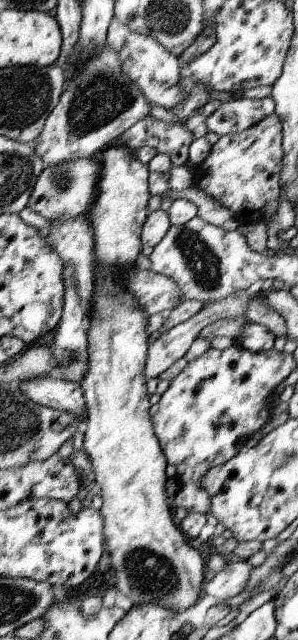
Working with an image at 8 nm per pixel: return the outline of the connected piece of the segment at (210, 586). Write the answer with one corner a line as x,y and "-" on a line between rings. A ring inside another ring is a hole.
237,558
233,562
227,562
227,566
223,568
223,572
215,574
207,584
203,584
203,596
213,596
219,602
223,602
225,598
237,596
239,592
245,590
249,576
251,576
251,566
247,564
245,558

